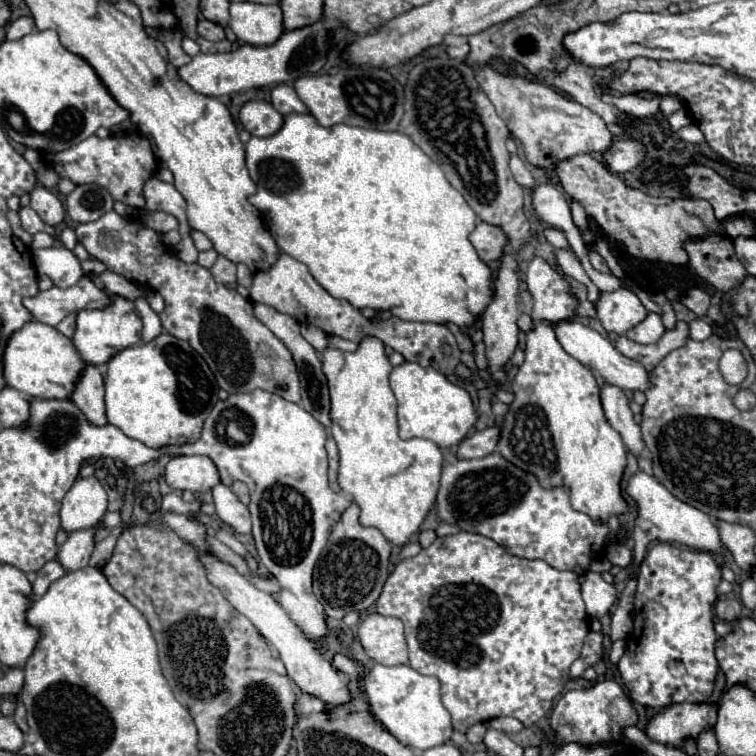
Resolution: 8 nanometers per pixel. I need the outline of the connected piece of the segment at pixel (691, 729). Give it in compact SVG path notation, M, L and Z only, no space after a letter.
M690 702L670 704L654 718L650 718L644 732L652 742L660 742L668 748L684 748L686 740L690 738L696 740L698 734L702 734L704 730L712 730L716 726L716 718L718 718L718 704L690 704Z

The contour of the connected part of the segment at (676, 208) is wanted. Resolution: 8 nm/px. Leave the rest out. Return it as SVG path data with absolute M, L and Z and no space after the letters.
M580 154L570 160L558 162L556 164L556 174L560 178L562 188L566 190L568 196L578 200L582 208L596 220L596 224L604 230L608 240L622 244L634 258L638 260L652 260L652 262L664 262L664 264L674 264L674 266L684 266L688 268L688 258L686 258L686 248L682 242L686 238L706 238L706 234L722 234L726 236L724 226L716 220L710 202L706 200L674 200L674 198L654 198L644 194L642 190L630 188L624 184L624 180L616 174L610 174L602 162L592 158L590 154Z

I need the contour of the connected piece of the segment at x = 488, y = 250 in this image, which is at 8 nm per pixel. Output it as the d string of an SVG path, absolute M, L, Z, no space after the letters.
M480 222L474 232L470 234L470 242L472 246L478 250L480 258L488 264L492 260L498 260L508 244L508 236L504 234L502 228L488 224L488 222Z

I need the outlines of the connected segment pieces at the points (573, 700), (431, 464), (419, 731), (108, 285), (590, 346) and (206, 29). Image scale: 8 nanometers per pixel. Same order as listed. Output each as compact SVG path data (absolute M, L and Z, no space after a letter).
M606 680L596 682L588 690L570 690L566 692L554 706L550 724L556 730L556 742L580 742L580 744L592 744L592 742L626 742L620 736L620 730L626 726L632 726L636 722L636 710L632 708L630 698L624 694L620 684Z
M364 338L356 352L342 352L336 348L328 348L322 356L324 374L330 386L332 398L332 438L338 444L339 472L338 484L344 492L352 496L352 500L360 506L360 522L362 526L378 528L384 538L396 546L404 546L410 538L420 530L426 514L432 510L436 502L434 490L440 486L442 472L442 452L436 450L436 444L426 440L426 450L416 450L416 440L402 440L398 436L396 424L396 398L388 384L388 374L392 370L384 344L378 338Z
M376 664L368 670L364 678L364 688L368 694L368 702L376 714L376 718L394 734L402 744L428 750L434 746L442 746L450 740L454 728L450 720L450 712L444 708L440 700L440 682L434 676L424 676L404 666L382 666Z
M102 272L98 278L100 278L102 286L104 286L110 294L122 296L122 298L126 298L126 300L136 300L136 298L144 296L144 290L142 290L138 284L126 280L126 278L120 276L120 274L114 274L114 272Z
M562 320L562 322L546 322L554 328L556 332L556 338L558 342L562 344L562 348L576 360L580 360L584 366L596 370L606 382L618 386L618 388L624 388L624 390L646 390L650 386L648 382L648 372L644 370L644 366L640 362L634 362L626 356L622 356L616 346L606 340L604 336L600 336L596 330L576 322L576 320Z
M200 20L198 22L198 36L210 40L210 42L220 42L226 38L222 26L214 24L214 22L208 22L208 20Z

